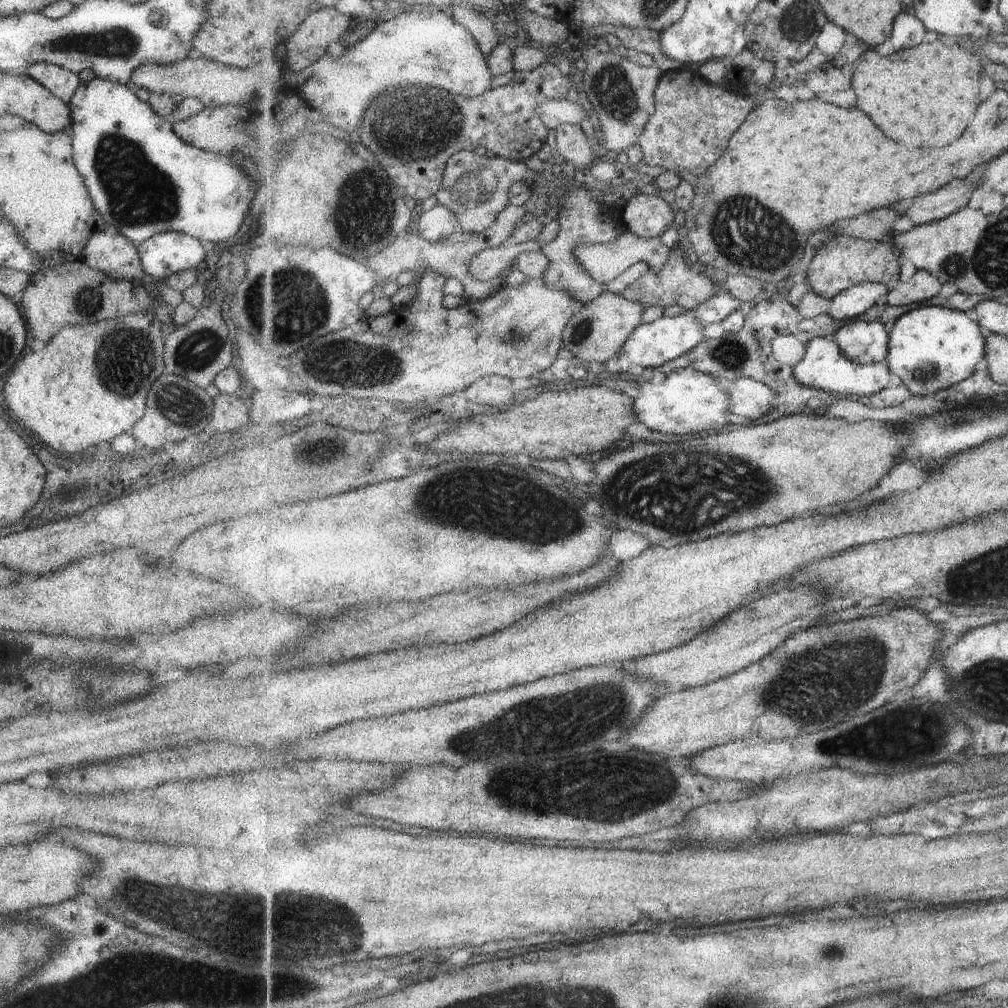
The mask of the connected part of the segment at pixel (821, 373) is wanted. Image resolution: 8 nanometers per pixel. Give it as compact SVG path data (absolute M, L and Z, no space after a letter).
M813 337L806 345L805 358L793 367L794 377L803 386L833 393L839 397L868 397L889 388L892 370L883 363L860 365L844 355L835 339Z

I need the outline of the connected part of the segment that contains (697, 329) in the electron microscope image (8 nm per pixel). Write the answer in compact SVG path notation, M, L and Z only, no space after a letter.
M692 312L677 317L663 317L653 323L643 323L637 327L628 343L620 350L620 354L616 358L609 359L605 366L607 371L615 374L623 374L627 370L631 370L633 364L641 366L645 372L651 368L659 370L664 364L693 350L705 339L705 328Z

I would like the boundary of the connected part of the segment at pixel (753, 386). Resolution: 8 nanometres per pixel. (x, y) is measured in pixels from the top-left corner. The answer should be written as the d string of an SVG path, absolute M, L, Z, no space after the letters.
M743 377L735 380L733 384L729 380L718 380L718 383L730 394L732 400L732 413L737 416L745 416L745 418L751 418L751 420L761 420L763 416L767 416L771 412L771 408L775 408L778 404L776 392L767 386L764 382Z

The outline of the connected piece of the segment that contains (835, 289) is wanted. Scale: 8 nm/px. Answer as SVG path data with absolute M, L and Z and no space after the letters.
M847 235L833 236L823 244L805 271L809 286L819 296L834 299L852 286L872 282L883 283L892 289L900 278L899 253L890 242L866 241Z

